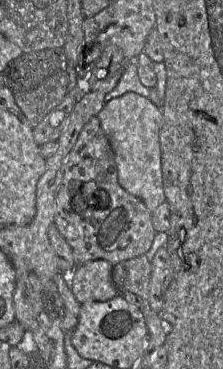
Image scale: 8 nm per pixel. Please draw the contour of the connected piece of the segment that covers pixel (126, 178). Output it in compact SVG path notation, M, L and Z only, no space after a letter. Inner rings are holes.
M127 92L105 103L97 117L113 150L120 186L139 198L151 213L154 212L166 201L161 170L161 109L149 98Z

